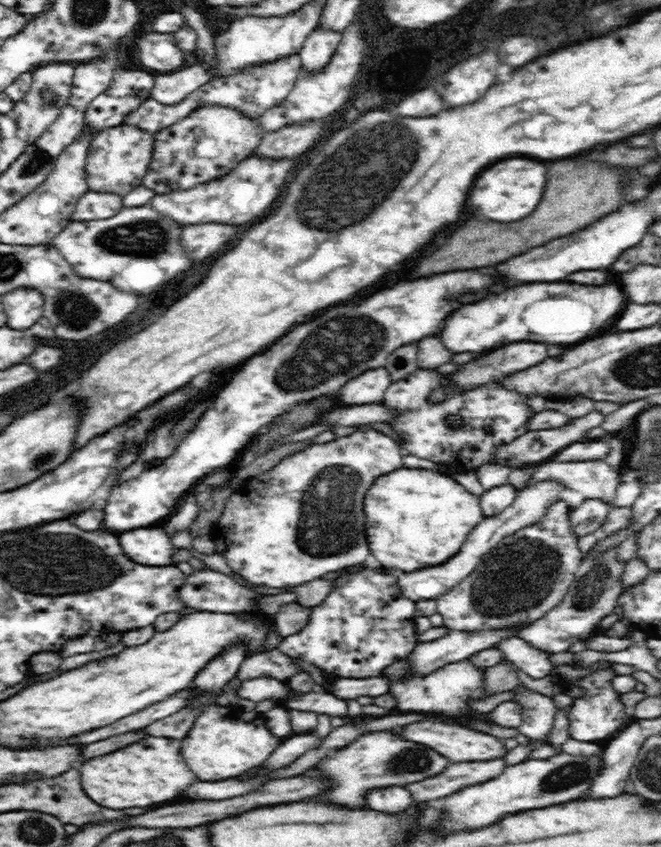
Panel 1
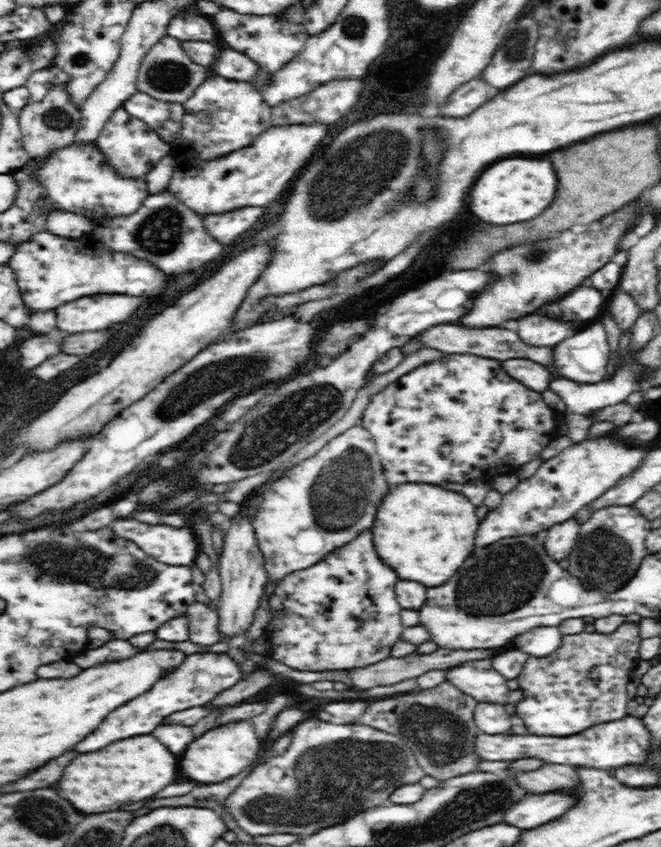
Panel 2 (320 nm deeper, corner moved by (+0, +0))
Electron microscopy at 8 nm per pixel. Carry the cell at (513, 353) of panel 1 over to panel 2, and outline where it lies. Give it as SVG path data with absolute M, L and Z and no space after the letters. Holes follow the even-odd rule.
M526 316L516 324L510 322L510 328L518 328L520 338L524 338L530 346L556 346L562 340L574 336L580 326L572 326L574 322L556 320L554 316Z

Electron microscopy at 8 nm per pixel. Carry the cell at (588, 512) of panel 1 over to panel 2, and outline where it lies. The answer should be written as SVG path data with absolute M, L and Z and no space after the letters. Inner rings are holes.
M576 519L551 526L547 530L546 539L542 542L546 553L558 562L566 559L573 552L576 538L578 538L578 530L580 530L580 524Z

